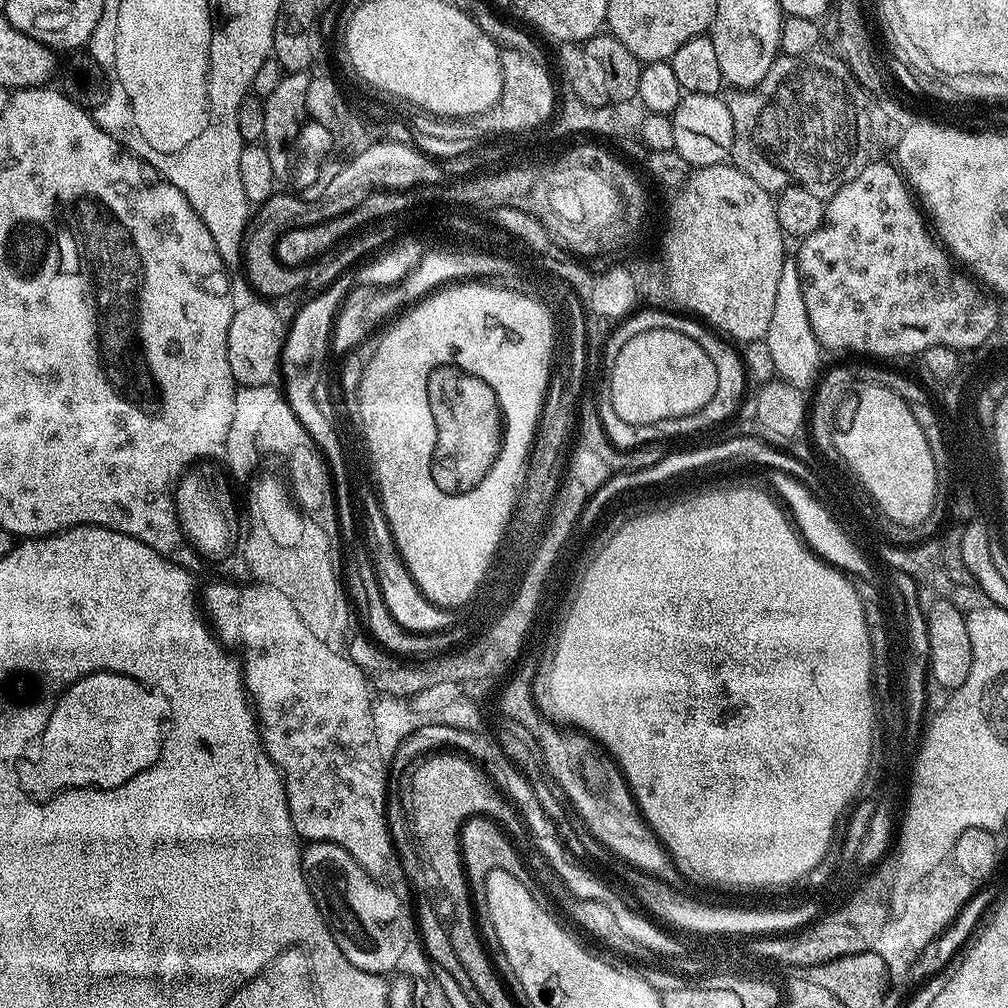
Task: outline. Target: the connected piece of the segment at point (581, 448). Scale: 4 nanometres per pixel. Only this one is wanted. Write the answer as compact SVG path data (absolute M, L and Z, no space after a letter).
M588 404L579 405L578 418L580 414L580 437L570 448L568 458L568 469L559 477L560 489L557 487L554 492L554 503L556 503L556 524L552 525L552 536L548 536L548 544L556 544L564 532L574 532L577 527L580 515L584 513L584 507L590 502L594 494L610 478L614 478L623 472L637 472L646 470L654 466L666 455L663 443L653 442L644 444L641 448L634 448L631 452L623 452L621 448L616 448L606 438L602 430L599 411L594 410Z

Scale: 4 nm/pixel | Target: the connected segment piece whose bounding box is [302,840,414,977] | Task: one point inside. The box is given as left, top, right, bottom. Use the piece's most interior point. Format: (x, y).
(372, 926)

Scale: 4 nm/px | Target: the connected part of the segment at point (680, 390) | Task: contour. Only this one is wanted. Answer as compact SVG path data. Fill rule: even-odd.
M648 332L648 336L640 336L640 340L628 340L615 351L616 361L612 364L607 395L614 402L614 411L625 422L649 424L651 420L660 420L660 416L692 412L692 408L700 408L700 404L712 396L712 388L716 388L716 372L712 372L708 356L704 356L704 352L700 352L692 340L684 340L684 336L672 336L672 332Z

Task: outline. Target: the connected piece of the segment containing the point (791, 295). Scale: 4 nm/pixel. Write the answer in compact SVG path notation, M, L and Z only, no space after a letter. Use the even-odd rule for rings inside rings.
M792 258L785 259L782 278L778 278L778 294L774 298L774 315L770 318L770 330L766 341L771 357L774 358L776 376L790 386L808 390L817 383L822 372L822 369L820 370L822 345L810 324L810 314L806 312L804 286L797 261Z

